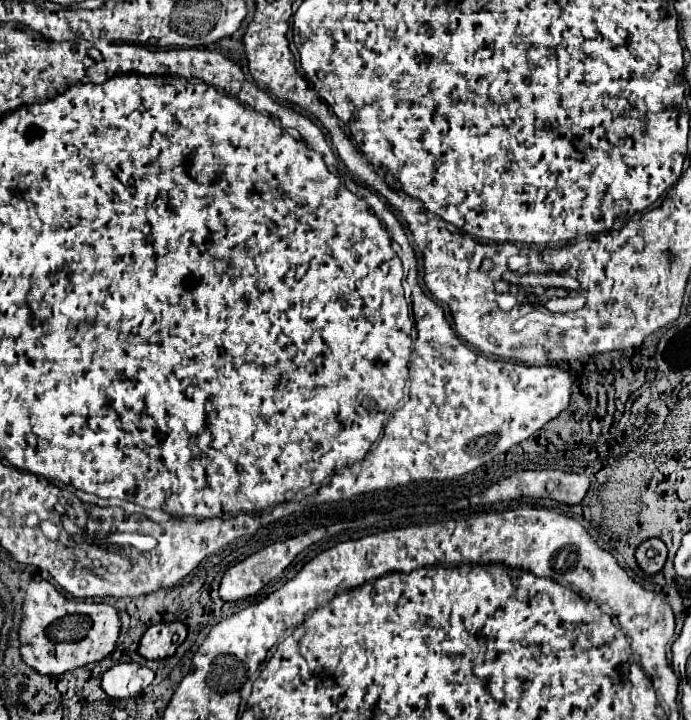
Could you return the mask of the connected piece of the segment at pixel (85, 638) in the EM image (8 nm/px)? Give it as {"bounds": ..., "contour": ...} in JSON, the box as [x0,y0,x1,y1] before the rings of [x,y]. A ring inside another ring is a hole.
{"bounds":[19,579,121,677],"contour":[[[33,579],[23,599],[23,619],[19,625],[19,643],[21,643],[19,651],[23,661],[35,671],[39,671],[41,675],[49,675],[49,677],[63,675],[67,671],[105,659],[115,649],[119,629],[121,629],[121,623],[115,607],[107,603],[93,603],[93,601],[71,601],[65,595],[61,595],[49,581]],[[73,615],[75,617],[85,615],[87,625],[63,623],[57,627],[55,621],[61,621],[63,617],[65,621],[69,621],[67,617],[73,617]],[[53,629],[55,631],[61,629],[61,635],[65,637],[55,637]]]}

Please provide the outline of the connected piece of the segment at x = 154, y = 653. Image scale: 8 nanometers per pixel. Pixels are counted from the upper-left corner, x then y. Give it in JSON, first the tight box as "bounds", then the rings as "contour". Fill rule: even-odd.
{"bounds":[139,621,187,661],"contour":[[[179,621],[175,623],[157,623],[145,631],[139,641],[139,655],[147,661],[159,661],[171,657],[179,641],[183,643],[187,637],[187,627]]]}

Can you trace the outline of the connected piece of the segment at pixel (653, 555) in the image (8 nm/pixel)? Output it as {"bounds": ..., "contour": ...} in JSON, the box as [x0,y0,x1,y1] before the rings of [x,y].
{"bounds":[637,539,667,575],"contour":[[[647,539],[637,547],[637,563],[647,575],[655,575],[667,561],[667,547],[661,539]]]}

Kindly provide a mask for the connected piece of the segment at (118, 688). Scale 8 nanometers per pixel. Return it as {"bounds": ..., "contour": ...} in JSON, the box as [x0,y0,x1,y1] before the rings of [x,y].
{"bounds":[101,663,155,699],"contour":[[[119,663],[103,673],[101,687],[113,699],[135,697],[139,691],[151,685],[155,673],[137,663]]]}

